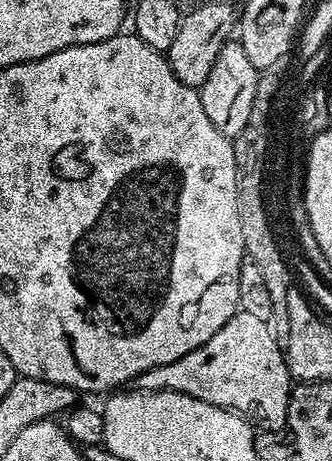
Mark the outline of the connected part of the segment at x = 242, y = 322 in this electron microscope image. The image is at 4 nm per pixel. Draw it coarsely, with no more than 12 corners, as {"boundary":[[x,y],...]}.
{"boundary":[[238,310],[203,346],[139,374],[258,429],[285,427],[291,377],[268,323]]}

